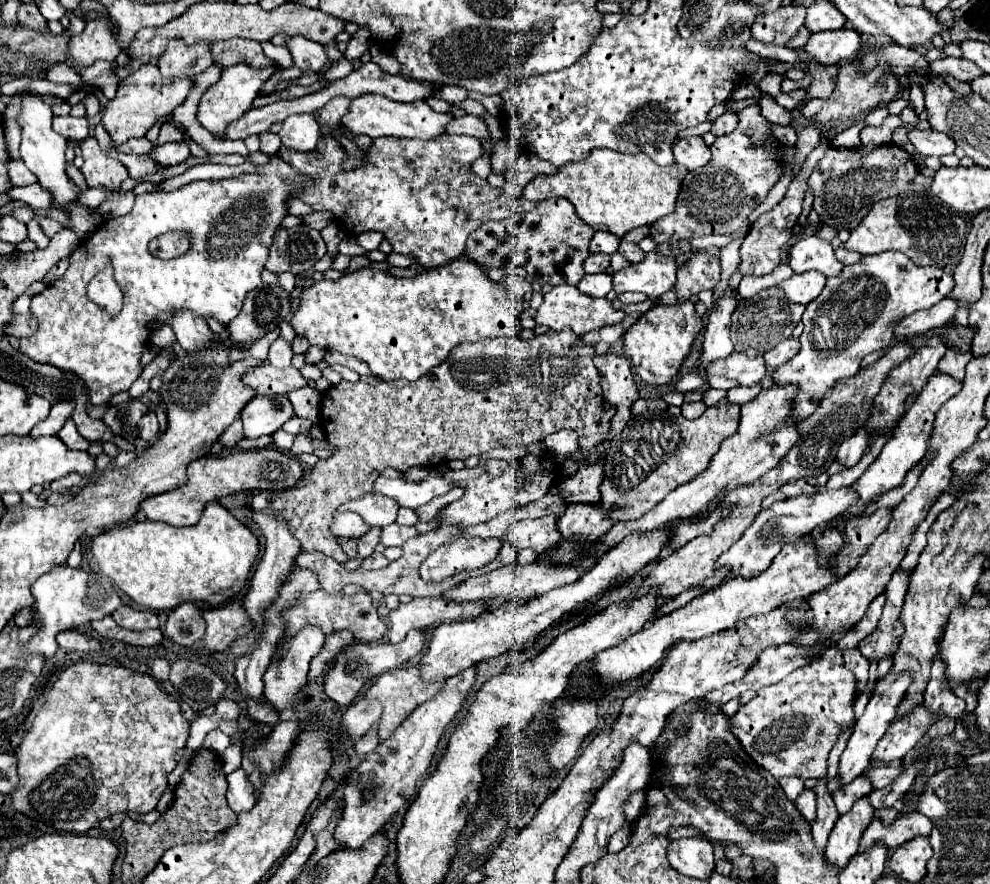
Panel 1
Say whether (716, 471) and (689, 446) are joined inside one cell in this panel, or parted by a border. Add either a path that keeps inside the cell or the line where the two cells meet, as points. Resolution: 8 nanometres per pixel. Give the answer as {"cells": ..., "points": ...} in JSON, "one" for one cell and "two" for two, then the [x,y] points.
{"cells":"two","points":[[676,488],[691,482],[699,474],[702,474],[707,469],[709,462],[719,451],[721,444],[727,438],[735,435]]}

